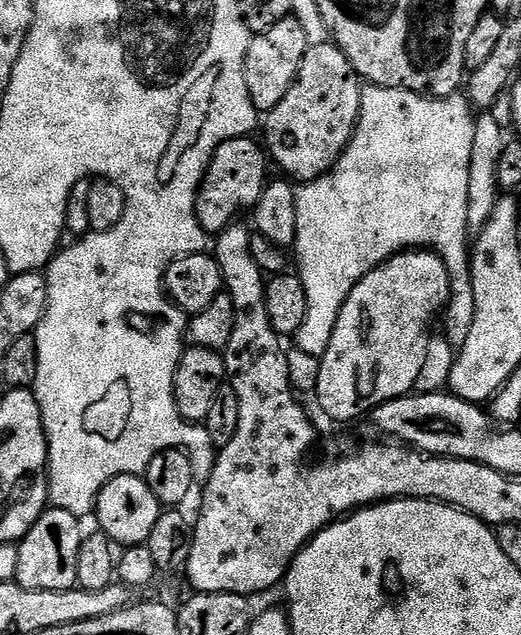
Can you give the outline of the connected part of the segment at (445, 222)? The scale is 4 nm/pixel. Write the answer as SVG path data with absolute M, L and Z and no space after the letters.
M368 84L360 89L360 118L356 122L356 130L352 134L352 141L348 143L344 153L340 155L340 161L324 176L316 180L301 183L296 188L296 205L298 206L298 234L294 245L294 253L300 259L298 275L302 286L306 290L306 322L296 331L294 343L300 348L287 349L288 369L290 370L290 382L297 393L315 393L318 386L318 370L320 369L320 357L323 356L326 346L330 346L330 334L334 334L334 326L338 322L338 314L354 286L366 278L379 264L385 264L392 256L405 250L431 250L442 258L442 262L448 268L448 277L452 283L452 294L446 309L448 316L448 340L453 344L453 349L459 348L466 342L470 335L470 326L474 326L474 286L472 285L472 266L470 263L470 231L467 224L467 204L470 202L470 166L471 144L474 123L474 109L468 102L467 95L419 96L416 92L407 92L405 88L383 88L377 84Z

